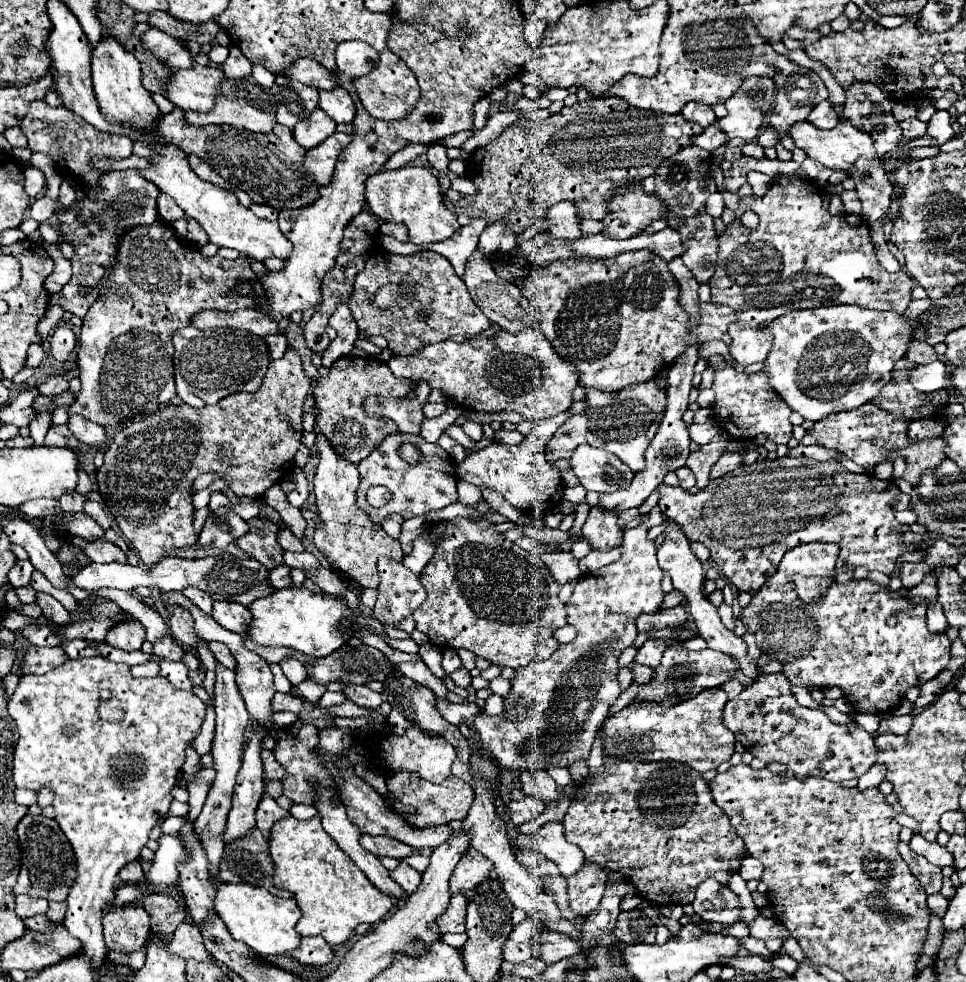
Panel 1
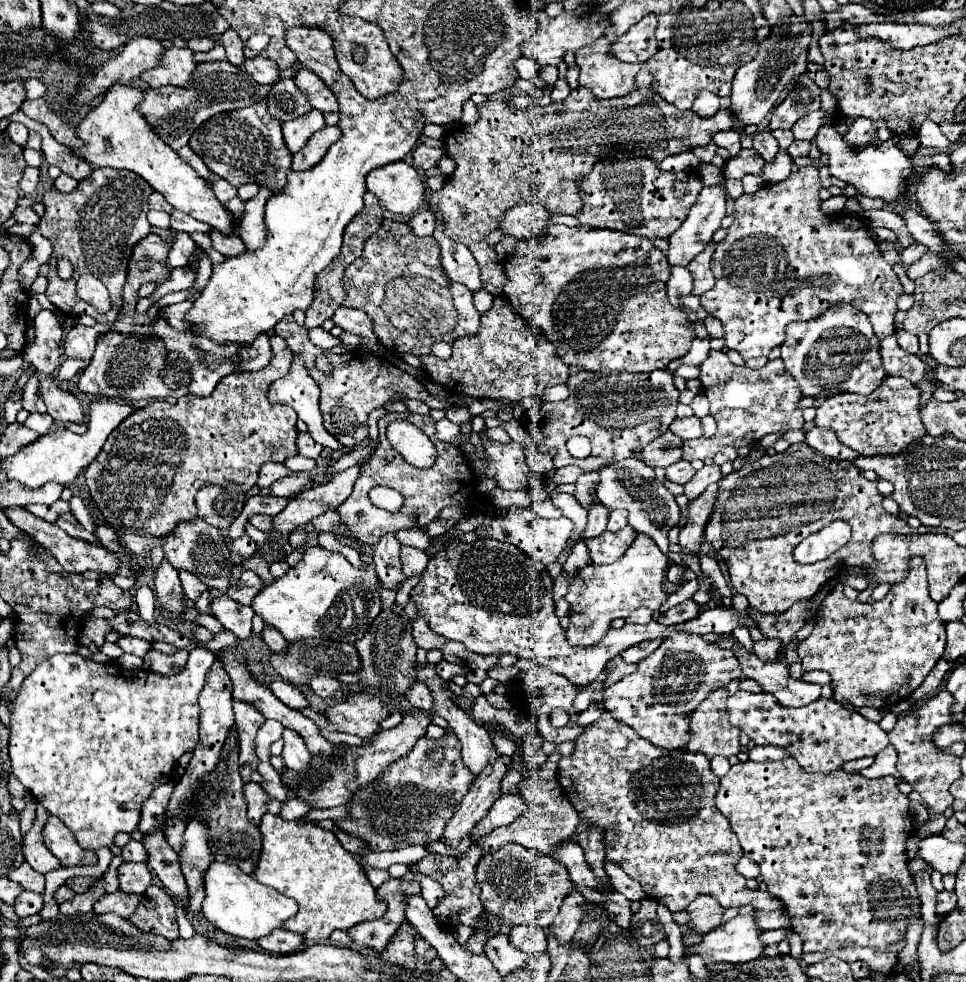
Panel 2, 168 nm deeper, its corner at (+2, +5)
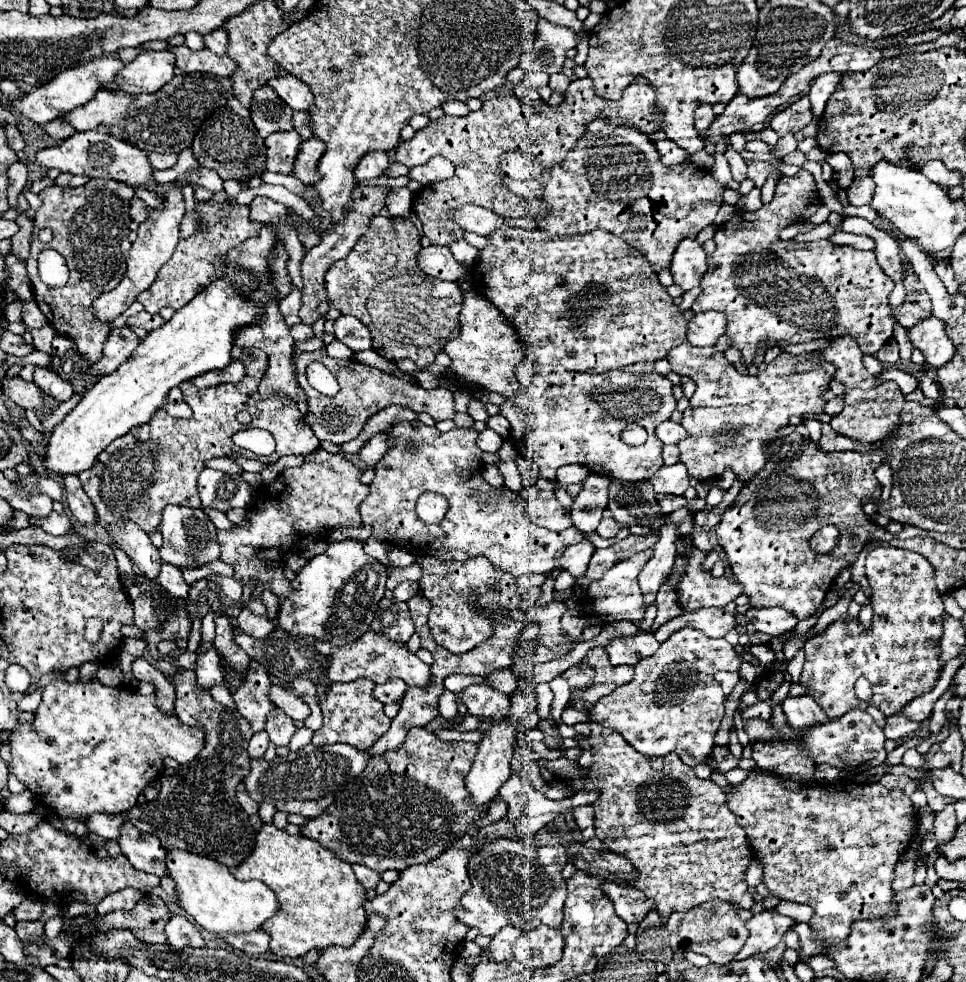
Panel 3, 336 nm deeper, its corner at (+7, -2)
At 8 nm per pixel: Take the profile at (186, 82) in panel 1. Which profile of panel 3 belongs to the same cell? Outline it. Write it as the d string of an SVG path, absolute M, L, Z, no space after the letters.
M146 50L136 60L116 76L116 84L130 94L142 92L158 92L164 84L174 78L174 62L172 52L154 52Z

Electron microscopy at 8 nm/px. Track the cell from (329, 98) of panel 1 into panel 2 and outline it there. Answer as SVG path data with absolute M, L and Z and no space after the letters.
M299 69L297 75L293 77L295 85L309 97L309 103L313 109L319 111L337 111L337 99L331 93L331 89L309 69Z

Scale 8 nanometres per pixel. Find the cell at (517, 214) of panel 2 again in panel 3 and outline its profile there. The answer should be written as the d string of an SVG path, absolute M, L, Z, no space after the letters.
M470 204L464 206L464 208L458 208L458 212L452 212L452 218L466 232L476 232L480 236L490 236L492 232L506 226L504 216L498 216L492 210L486 210L486 208L480 208L480 206L470 206Z

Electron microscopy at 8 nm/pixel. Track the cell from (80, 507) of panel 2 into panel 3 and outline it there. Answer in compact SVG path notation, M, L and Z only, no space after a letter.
M52 512L50 516L46 516L44 520L40 518L32 518L32 524L30 526L42 526L44 530L48 530L50 534L68 534L72 532L72 522L70 522L70 516L66 512L58 514L58 512Z

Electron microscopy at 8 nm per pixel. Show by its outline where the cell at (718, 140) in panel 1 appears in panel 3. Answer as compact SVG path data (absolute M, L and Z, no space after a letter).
M726 144L724 156L726 156L728 164L730 164L730 170L732 170L734 180L736 180L736 182L742 182L742 180L746 178L746 162L744 162L744 158L742 158L730 144Z

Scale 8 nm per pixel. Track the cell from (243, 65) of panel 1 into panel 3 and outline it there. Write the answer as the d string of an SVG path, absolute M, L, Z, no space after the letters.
M218 28L216 32L204 36L204 44L206 44L206 48L212 50L214 54L224 56L224 54L226 54L226 48L228 48L228 34L226 34L222 28Z

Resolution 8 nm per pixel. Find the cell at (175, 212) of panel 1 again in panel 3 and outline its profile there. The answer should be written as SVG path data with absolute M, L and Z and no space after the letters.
M134 198L134 200L132 200L132 218L134 218L136 222L144 222L150 212L152 212L152 208L150 208L146 202L142 202L140 198Z

